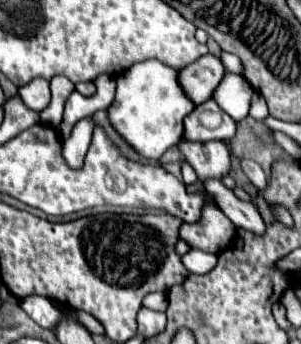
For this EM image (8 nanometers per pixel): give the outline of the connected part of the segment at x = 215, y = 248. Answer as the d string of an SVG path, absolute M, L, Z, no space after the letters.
M212 202L204 204L202 218L196 224L184 224L180 228L180 236L190 242L192 248L200 248L204 252L220 254L236 236L236 226L220 212L220 208Z

